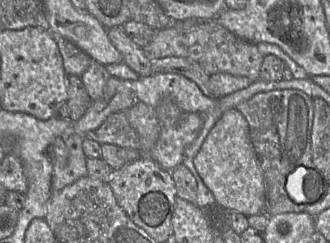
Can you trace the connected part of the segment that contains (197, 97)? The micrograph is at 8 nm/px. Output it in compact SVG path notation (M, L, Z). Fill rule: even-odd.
M123 62L106 65L105 69L110 76L125 80L124 83L126 86L128 86L134 92L136 101L143 102L155 109L155 107L163 98L170 98L184 113L198 113L202 116L203 123L200 132L194 141L185 148L182 155L181 164L190 171L196 182L196 205L204 209L208 206L216 204L213 194L204 185L203 181L196 172L193 165L193 159L198 153L208 132L223 114L218 107L218 99L206 97L193 81L176 73L156 73L148 77L139 77L129 66Z

